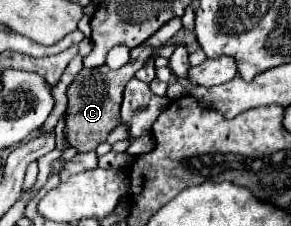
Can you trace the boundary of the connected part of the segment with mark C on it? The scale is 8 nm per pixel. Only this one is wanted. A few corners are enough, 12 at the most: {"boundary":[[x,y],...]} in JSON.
{"boundary":[[172,18],[120,70],[82,68],[68,86],[64,132],[92,152],[120,122],[122,92],[182,28]]}

